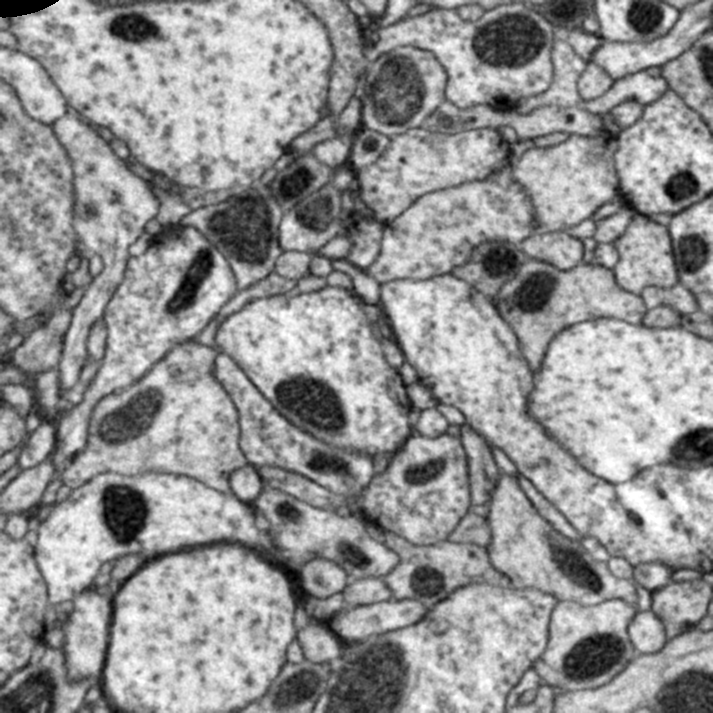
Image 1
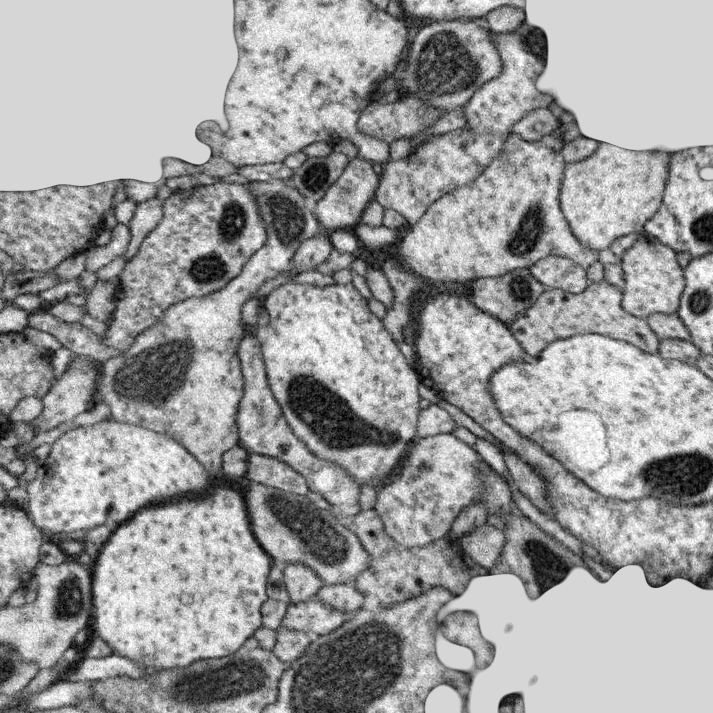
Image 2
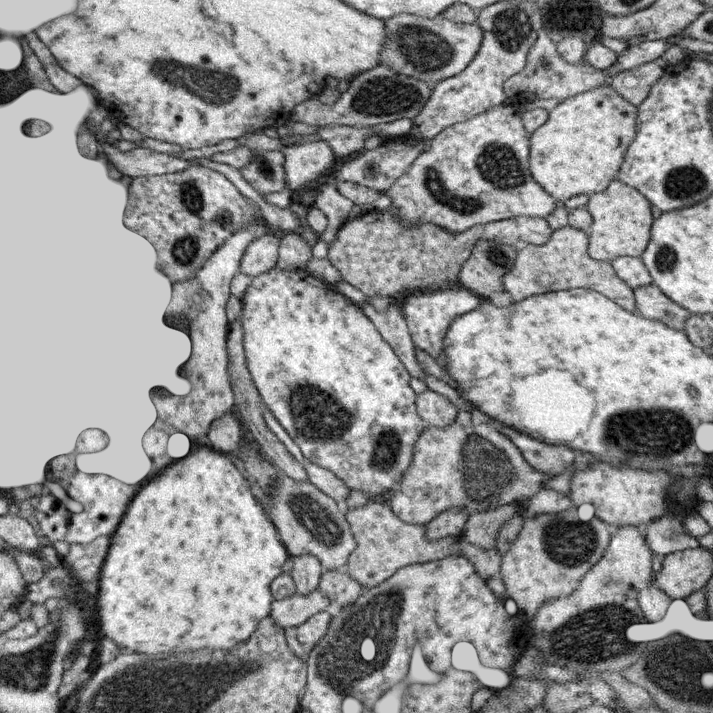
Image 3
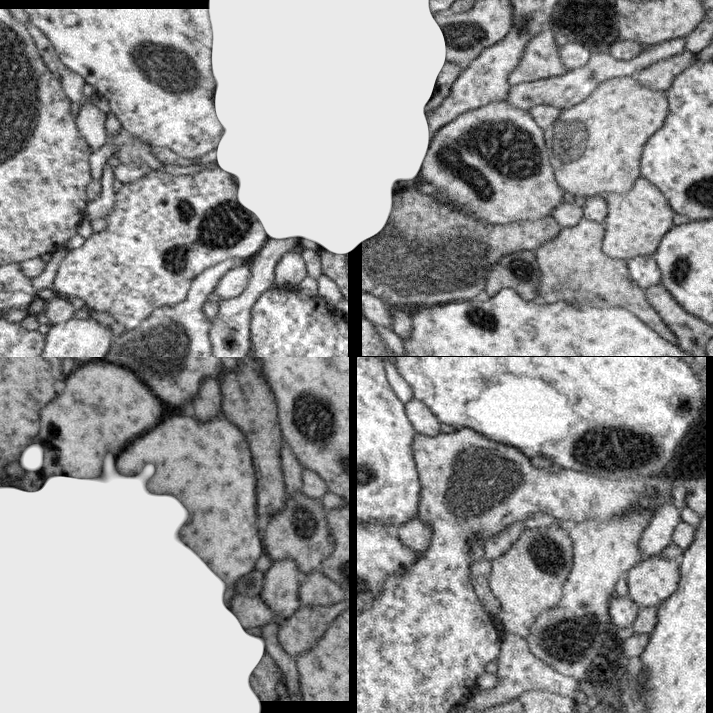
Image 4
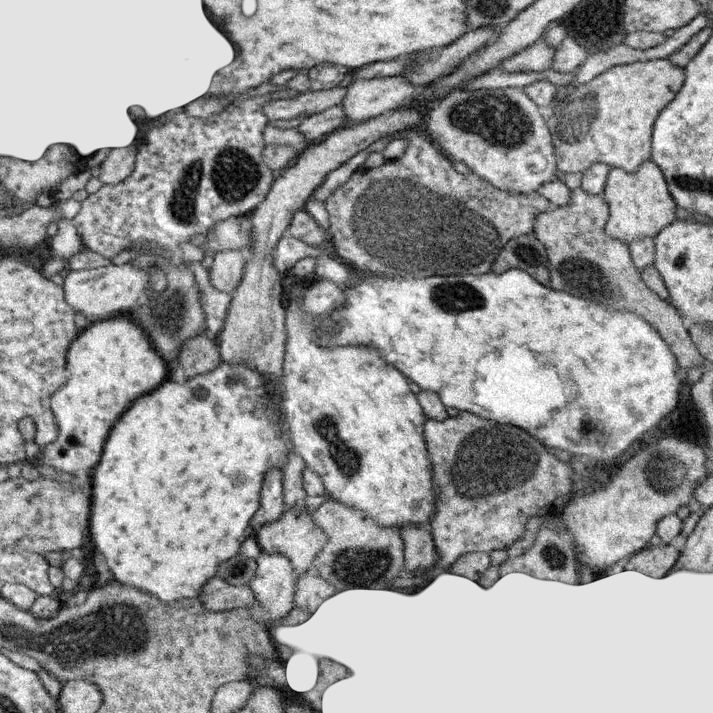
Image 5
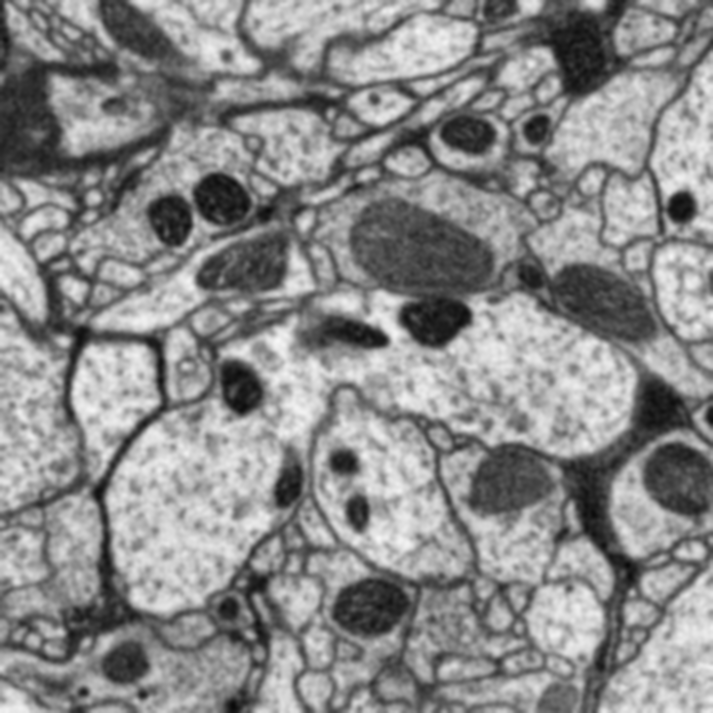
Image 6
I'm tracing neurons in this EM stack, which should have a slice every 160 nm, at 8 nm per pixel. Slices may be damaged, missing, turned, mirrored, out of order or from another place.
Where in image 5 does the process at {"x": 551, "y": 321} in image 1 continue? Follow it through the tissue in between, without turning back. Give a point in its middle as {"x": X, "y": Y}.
{"x": 585, "y": 261}

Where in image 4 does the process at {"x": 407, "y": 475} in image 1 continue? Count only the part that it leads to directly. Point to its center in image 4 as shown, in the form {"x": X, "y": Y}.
{"x": 381, "y": 691}

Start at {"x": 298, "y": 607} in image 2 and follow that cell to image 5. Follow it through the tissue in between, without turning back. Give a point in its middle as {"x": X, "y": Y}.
{"x": 218, "y": 596}

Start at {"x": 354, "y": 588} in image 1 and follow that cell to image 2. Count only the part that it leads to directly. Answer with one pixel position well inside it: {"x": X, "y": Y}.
{"x": 346, "y": 598}

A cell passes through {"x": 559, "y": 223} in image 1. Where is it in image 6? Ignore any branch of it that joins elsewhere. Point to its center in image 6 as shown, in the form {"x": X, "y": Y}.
{"x": 613, "y": 126}

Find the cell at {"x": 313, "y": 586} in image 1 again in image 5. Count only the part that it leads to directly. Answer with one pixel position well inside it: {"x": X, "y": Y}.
{"x": 276, "y": 585}

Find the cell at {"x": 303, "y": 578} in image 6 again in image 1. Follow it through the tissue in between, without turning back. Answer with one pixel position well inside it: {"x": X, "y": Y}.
{"x": 301, "y": 533}

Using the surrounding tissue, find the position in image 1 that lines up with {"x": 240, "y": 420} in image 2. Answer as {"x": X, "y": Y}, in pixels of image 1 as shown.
{"x": 240, "y": 439}

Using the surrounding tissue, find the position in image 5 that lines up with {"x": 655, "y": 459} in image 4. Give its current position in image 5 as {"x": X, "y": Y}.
{"x": 658, "y": 445}

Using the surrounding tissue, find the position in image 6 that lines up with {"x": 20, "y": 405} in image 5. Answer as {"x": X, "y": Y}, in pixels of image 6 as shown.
{"x": 24, "y": 445}

